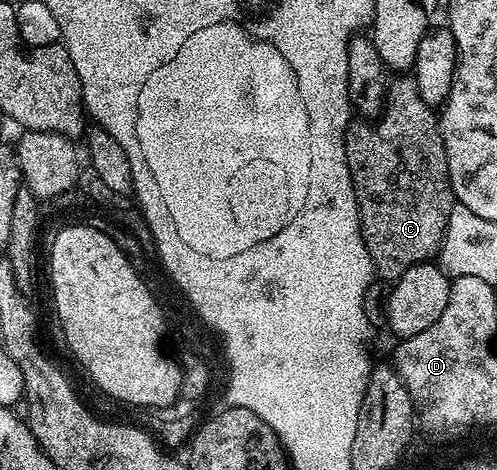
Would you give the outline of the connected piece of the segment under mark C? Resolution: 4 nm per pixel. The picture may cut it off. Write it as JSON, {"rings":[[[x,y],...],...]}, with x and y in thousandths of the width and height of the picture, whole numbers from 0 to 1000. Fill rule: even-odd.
{"rings":[[[809,157],[793,168],[783,172],[777,219],[765,245],[746,262],[755,264],[746,272],[706,268],[696,277],[696,345],[704,353],[704,385],[720,432],[728,504],[755,581],[777,600],[799,596],[813,574],[855,562],[883,543],[889,509],[897,504],[901,455],[909,455],[918,432],[883,249],[867,221],[845,209],[841,177],[831,166]]]}

